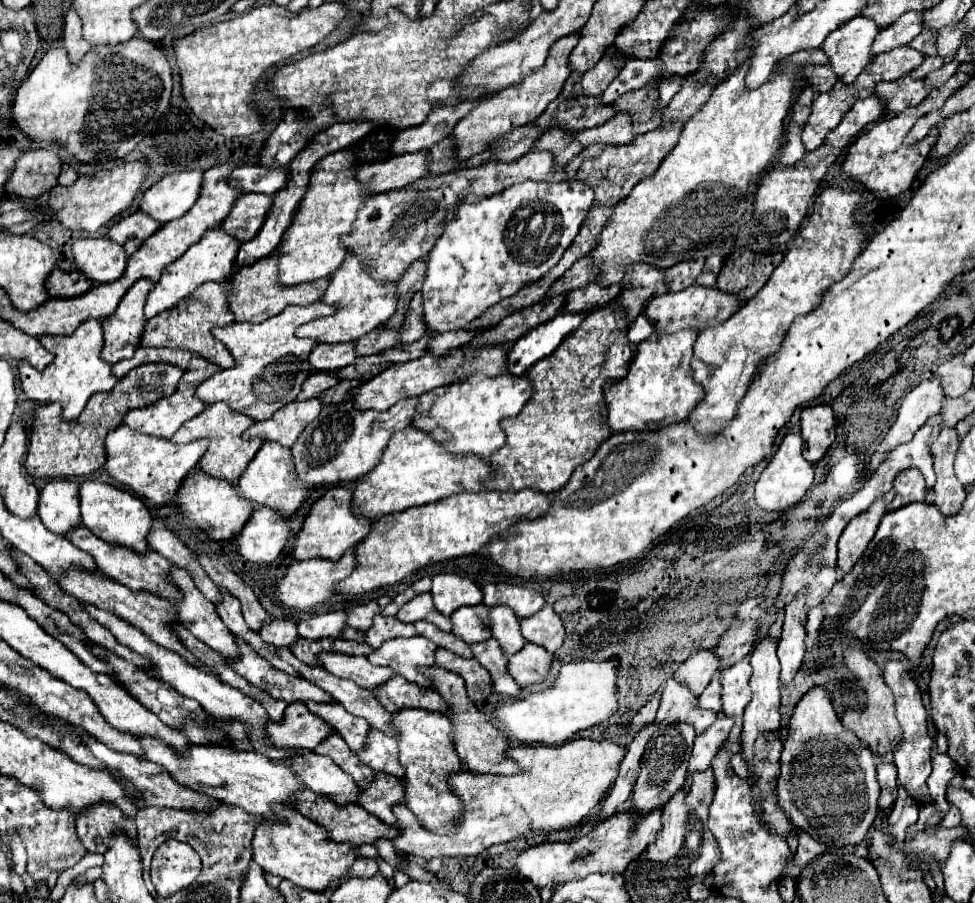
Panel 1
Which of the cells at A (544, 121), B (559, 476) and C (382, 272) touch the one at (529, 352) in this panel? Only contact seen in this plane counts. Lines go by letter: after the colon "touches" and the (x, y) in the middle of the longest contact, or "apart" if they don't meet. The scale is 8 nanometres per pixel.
A: apart
B: touches (558, 344)
C: apart

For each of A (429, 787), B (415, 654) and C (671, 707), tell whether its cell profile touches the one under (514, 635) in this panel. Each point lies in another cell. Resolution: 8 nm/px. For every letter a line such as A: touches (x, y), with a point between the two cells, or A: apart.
A: apart
B: apart
C: apart

